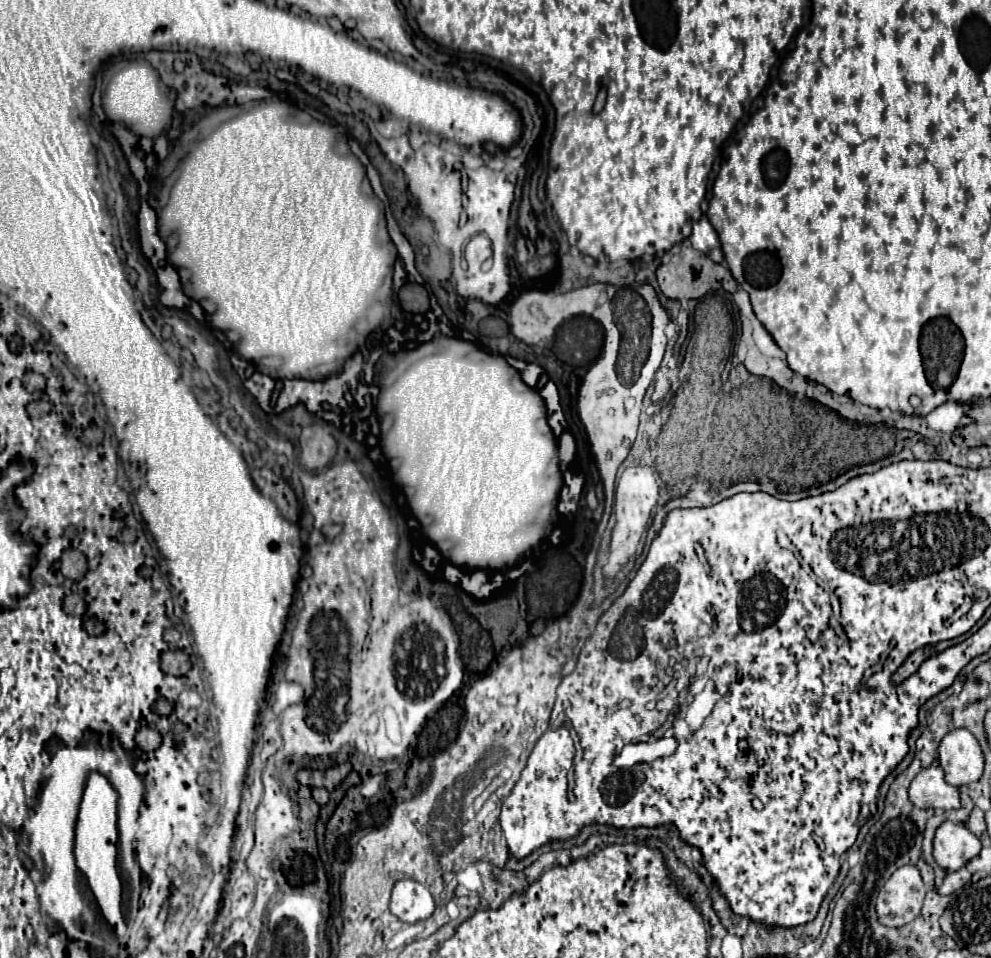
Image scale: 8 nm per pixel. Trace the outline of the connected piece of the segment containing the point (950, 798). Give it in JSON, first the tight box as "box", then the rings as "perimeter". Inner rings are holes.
{"box":[909,764,961,810],"perimeter":[[[939,764],[921,770],[909,786],[909,800],[917,808],[945,808],[953,810],[961,806],[959,788],[945,782],[945,772]]]}

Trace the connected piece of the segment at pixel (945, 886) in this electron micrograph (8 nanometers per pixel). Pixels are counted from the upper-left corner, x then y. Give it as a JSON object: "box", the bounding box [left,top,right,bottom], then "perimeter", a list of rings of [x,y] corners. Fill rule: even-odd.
{"box":[937,868,971,894],"perimeter":[[[961,868],[957,872],[949,872],[937,892],[939,894],[953,894],[953,892],[961,890],[969,880],[971,880],[971,872],[967,868]]]}

